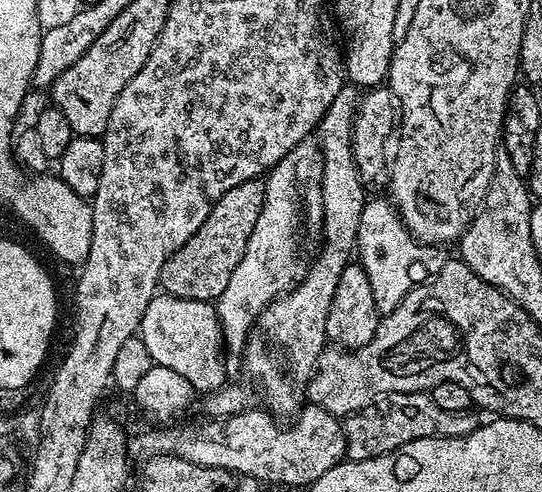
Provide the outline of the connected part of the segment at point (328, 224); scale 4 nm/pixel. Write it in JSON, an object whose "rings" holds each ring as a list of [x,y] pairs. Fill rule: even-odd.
{"rings":[[[343,85],[336,93],[336,101],[328,105],[316,128],[316,142],[322,151],[322,234],[320,250],[315,254],[306,276],[284,295],[273,299],[254,321],[254,328],[246,339],[246,371],[254,378],[253,386],[266,398],[265,410],[275,417],[297,416],[307,402],[306,386],[318,363],[320,353],[327,346],[326,322],[328,305],[336,294],[340,273],[351,262],[358,242],[360,213],[368,192],[358,175],[352,153],[354,118],[358,112],[359,88]]]}

